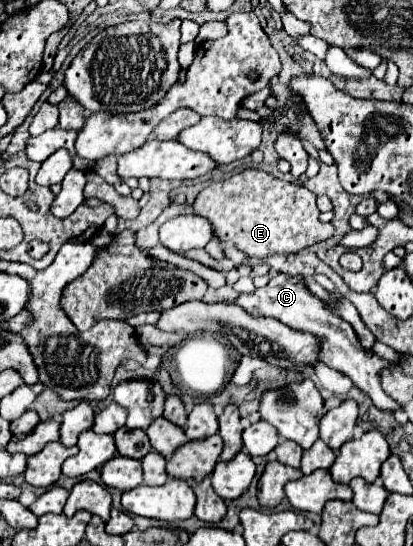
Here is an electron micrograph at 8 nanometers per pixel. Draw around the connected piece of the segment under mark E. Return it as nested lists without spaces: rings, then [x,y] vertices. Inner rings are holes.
[[[253,168],[203,188],[195,198],[193,212],[211,220],[219,240],[231,242],[249,258],[259,260],[273,254],[297,254],[335,234],[331,222],[319,220],[315,194],[311,190]]]

